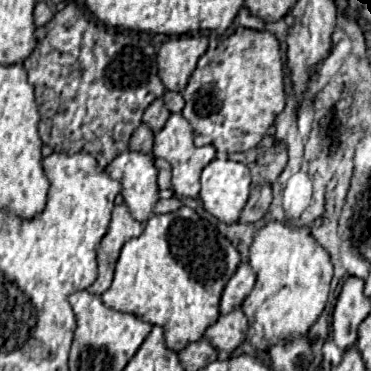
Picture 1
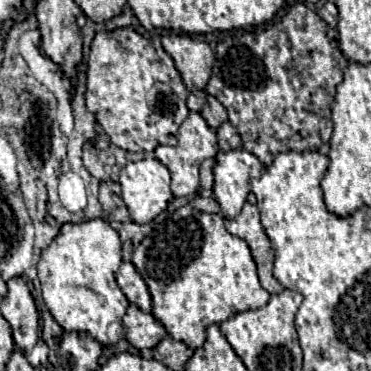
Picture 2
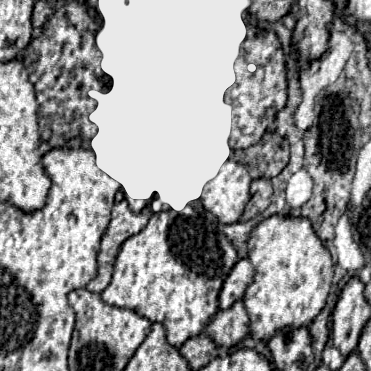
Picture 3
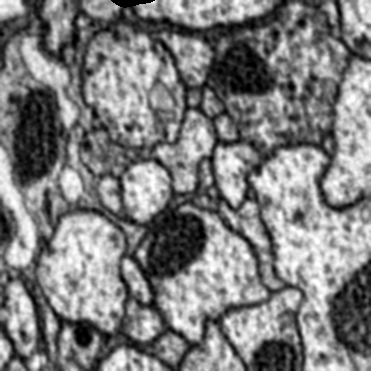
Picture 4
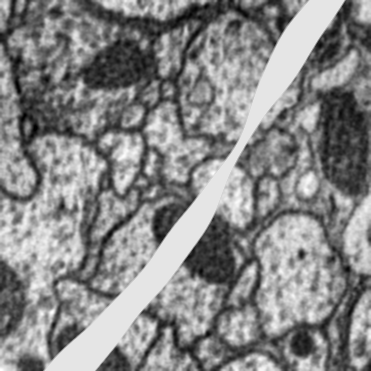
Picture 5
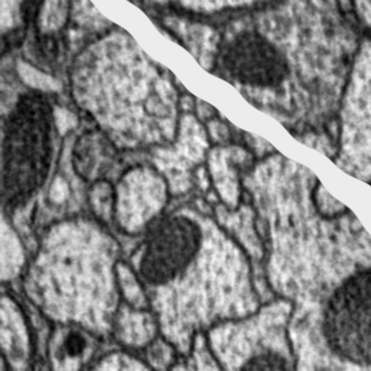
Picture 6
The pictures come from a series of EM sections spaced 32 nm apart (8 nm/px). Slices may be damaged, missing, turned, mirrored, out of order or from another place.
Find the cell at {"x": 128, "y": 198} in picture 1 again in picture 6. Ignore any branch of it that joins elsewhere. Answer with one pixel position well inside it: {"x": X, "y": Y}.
{"x": 224, "y": 158}

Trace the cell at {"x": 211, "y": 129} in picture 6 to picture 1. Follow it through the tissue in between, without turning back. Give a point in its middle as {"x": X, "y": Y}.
{"x": 141, "y": 140}

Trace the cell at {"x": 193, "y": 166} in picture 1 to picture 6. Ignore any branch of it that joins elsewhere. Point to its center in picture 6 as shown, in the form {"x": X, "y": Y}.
{"x": 177, "y": 161}

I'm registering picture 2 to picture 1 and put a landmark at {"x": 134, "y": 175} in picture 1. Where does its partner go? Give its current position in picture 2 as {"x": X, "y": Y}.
{"x": 236, "y": 175}

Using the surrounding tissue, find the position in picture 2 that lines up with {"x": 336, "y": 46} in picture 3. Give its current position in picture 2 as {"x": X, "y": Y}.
{"x": 34, "y": 46}

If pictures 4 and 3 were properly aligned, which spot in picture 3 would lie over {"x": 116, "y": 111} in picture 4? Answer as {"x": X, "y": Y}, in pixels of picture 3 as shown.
{"x": 254, "y": 111}

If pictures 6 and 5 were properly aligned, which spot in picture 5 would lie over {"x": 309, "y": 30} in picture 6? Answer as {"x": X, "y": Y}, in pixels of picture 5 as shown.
{"x": 57, "y": 33}

